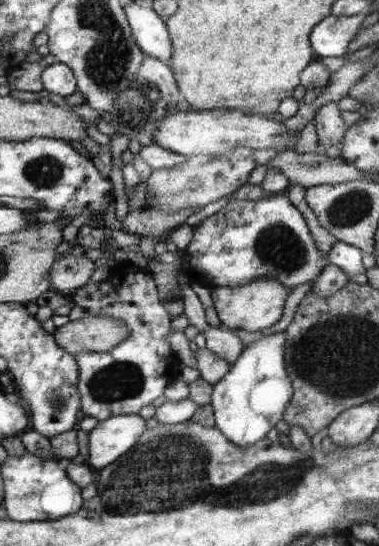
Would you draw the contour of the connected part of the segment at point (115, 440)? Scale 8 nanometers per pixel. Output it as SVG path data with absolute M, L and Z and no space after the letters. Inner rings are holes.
M121 414L98 421L89 432L88 465L101 469L128 453L145 432L146 419L137 414Z

